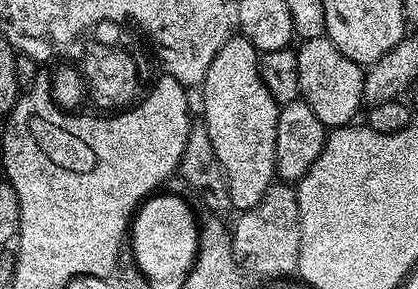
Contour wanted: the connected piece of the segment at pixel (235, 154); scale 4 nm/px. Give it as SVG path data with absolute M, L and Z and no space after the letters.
M232 36L216 52L216 60L208 64L200 93L202 114L216 152L216 160L226 173L230 205L241 212L260 204L260 196L268 192L275 181L274 157L276 156L278 101L264 88L258 60L260 51L241 36Z

